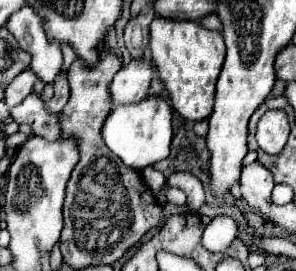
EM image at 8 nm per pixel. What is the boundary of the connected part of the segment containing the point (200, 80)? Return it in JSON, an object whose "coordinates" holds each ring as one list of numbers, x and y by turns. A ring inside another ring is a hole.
{"coordinates":[[155,17,151,23,151,57,159,79,169,93,173,109,187,121,207,119,213,111,215,83,225,59,225,43,219,31,207,31,195,21]]}

